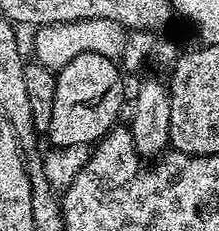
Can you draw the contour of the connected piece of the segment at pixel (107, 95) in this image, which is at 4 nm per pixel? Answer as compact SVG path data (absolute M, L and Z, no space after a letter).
M87 51L59 68L54 89L54 117L46 132L47 138L52 138L51 146L92 145L113 130L118 123L116 118L120 115L120 106L124 103L123 77L117 60L97 51Z

